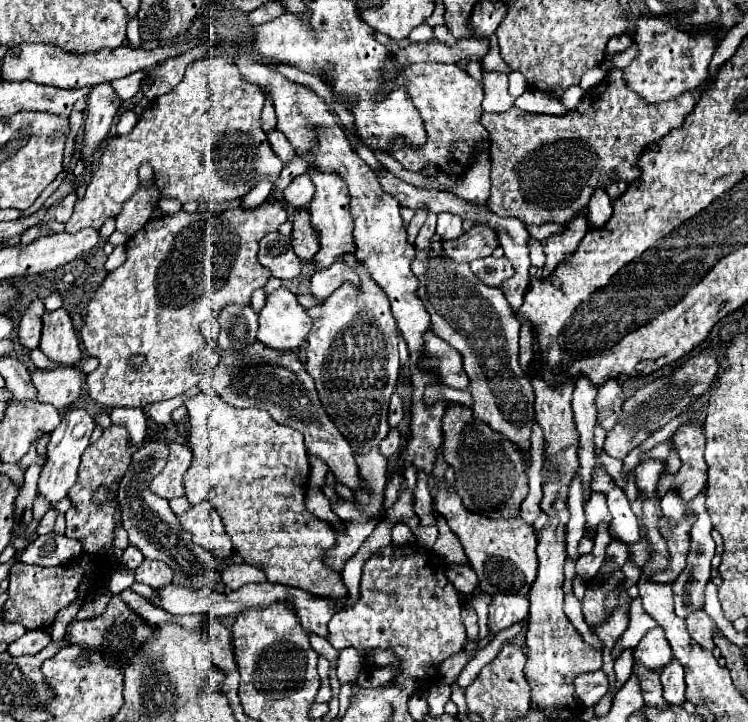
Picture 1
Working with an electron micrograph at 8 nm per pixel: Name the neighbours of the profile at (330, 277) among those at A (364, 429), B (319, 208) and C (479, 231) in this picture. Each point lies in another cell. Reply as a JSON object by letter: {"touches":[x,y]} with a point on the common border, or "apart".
{"A":{"touches":[346,280]},"B":{"touches":[326,266]},"C":"apart"}

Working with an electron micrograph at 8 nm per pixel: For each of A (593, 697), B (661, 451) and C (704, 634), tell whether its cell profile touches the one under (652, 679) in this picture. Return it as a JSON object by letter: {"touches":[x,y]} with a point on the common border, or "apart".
{"A":"apart","B":"apart","C":"apart"}

